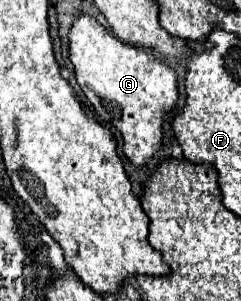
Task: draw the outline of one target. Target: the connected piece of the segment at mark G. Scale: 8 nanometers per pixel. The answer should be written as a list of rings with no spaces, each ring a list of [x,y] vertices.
[[[79,16],[69,32],[75,76],[95,112],[111,122],[123,136],[123,152],[135,168],[153,162],[163,144],[163,124],[179,100],[177,74],[153,52],[129,46],[111,36],[97,20]]]

